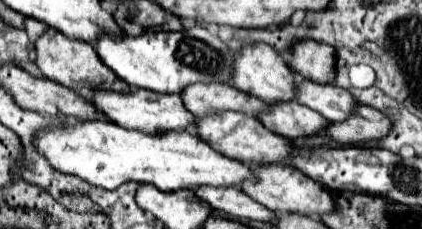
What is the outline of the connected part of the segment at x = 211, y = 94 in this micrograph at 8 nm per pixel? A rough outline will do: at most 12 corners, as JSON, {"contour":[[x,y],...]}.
{"contour":[[220,82],[190,84],[180,92],[196,118],[236,110],[252,116],[266,104]]}

